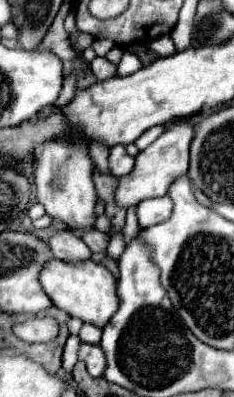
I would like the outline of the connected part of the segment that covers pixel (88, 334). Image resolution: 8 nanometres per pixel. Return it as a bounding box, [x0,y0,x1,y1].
[79,324,101,344]

